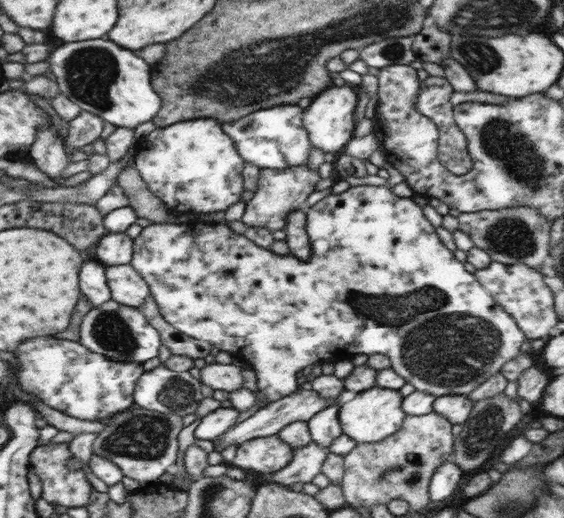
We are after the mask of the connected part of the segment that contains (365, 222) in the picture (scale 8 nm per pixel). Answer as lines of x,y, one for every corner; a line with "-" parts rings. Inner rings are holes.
386,185
353,186
340,194
330,193
325,196
308,208
307,214
308,234
312,241
312,258
309,261
304,261
292,254
282,256
281,253
273,253
273,249
261,247
257,245
257,242
245,237
244,233
239,234
237,229
231,229
227,221
213,225
213,220
205,219
197,223
177,224
165,221
145,226
134,239
134,256
130,265
139,271
145,281
148,281
152,296
159,304
164,318
171,325
181,330
181,333
186,336
210,341
218,350
232,354
235,362
249,366
255,371
256,385
264,401
267,401
266,404
279,401
299,390
302,379
297,378
297,373
317,361
337,363
345,359
350,360
354,355
366,354
370,357
377,352
386,355
390,359
390,368
415,390
439,397
467,395
483,383
489,375
497,373
503,363
507,363
519,353
519,345
526,337
524,333
521,333
516,320
496,304
495,299
473,274
465,271
463,263
455,259
454,253
441,245
433,227
429,225
429,221
425,221
421,209
413,203
411,198
393,195

